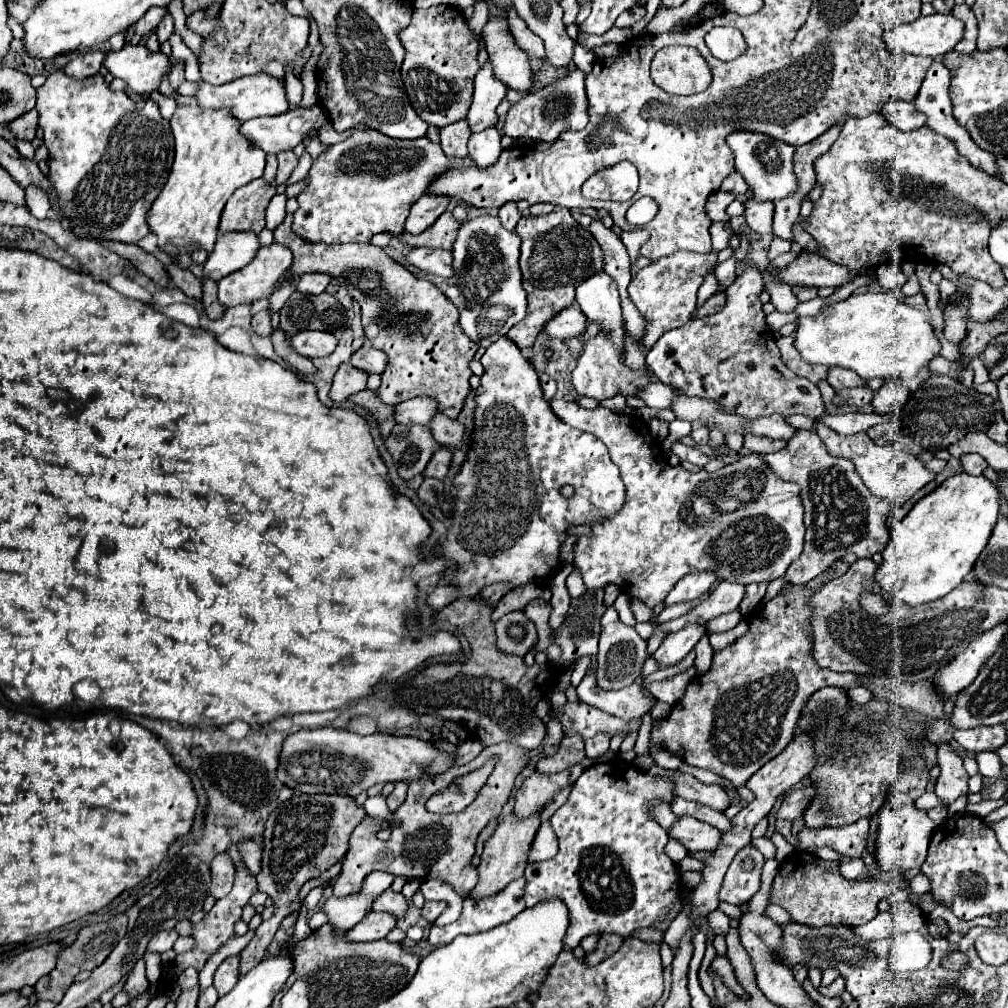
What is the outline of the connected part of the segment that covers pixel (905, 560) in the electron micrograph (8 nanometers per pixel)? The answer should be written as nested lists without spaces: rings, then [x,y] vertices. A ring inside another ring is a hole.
[[[967,472],[947,478],[939,488],[923,496],[911,508],[911,512],[891,528],[891,538],[883,552],[883,564],[877,568],[875,574],[877,582],[897,600],[911,606],[943,598],[973,570],[975,560],[987,546],[987,540],[997,524],[997,518],[999,518],[999,492],[991,480],[987,480],[985,476],[971,476]]]

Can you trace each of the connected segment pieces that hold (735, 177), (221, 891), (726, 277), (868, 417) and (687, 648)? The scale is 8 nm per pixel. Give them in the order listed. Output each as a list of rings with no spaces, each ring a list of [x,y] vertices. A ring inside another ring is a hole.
[[[733,172],[723,180],[721,190],[723,192],[733,192],[737,196],[737,194],[745,194],[747,192],[747,184],[745,184],[745,180],[743,180],[743,176],[739,172]]]
[[[219,854],[211,862],[211,896],[213,898],[223,898],[229,894],[233,886],[233,876],[235,876],[235,866],[229,854]]]
[[[731,258],[731,260],[721,262],[721,264],[715,266],[715,276],[717,276],[717,280],[719,280],[719,284],[721,284],[723,288],[731,286],[731,282],[735,280],[735,271],[736,258]]]
[[[853,412],[853,414],[837,414],[837,416],[827,414],[827,416],[821,416],[817,420],[823,422],[827,428],[849,436],[849,434],[855,434],[855,432],[857,434],[859,432],[867,432],[871,426],[879,424],[879,420],[887,420],[887,418],[891,418],[891,416],[879,416],[875,412],[871,412],[871,414]]]
[[[703,622],[689,624],[689,626],[685,626],[683,630],[669,634],[669,636],[661,642],[661,646],[659,646],[657,652],[653,654],[653,658],[659,662],[661,668],[673,666],[673,664],[679,662],[683,656],[687,656],[687,654],[695,648],[697,640],[699,640],[701,636],[705,636],[705,634],[707,634],[707,628],[705,628]]]

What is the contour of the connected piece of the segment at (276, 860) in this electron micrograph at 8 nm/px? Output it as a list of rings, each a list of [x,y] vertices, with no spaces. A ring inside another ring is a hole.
[[[295,794],[291,800],[279,806],[275,814],[267,820],[267,830],[263,834],[263,870],[257,876],[259,890],[269,894],[271,900],[277,904],[277,910],[273,918],[265,920],[259,928],[255,938],[249,942],[249,946],[239,954],[239,976],[247,974],[251,968],[255,968],[267,954],[267,946],[271,944],[275,932],[279,930],[279,922],[299,910],[297,894],[299,888],[311,880],[319,878],[323,872],[327,872],[331,866],[343,860],[347,854],[347,842],[349,834],[355,830],[355,826],[365,818],[365,810],[355,806],[353,798],[347,796],[327,796],[327,794]]]

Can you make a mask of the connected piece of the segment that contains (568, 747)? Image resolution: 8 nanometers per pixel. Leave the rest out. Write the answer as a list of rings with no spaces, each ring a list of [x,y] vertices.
[[[565,734],[565,738],[561,740],[559,752],[551,758],[537,762],[537,772],[557,774],[557,772],[563,772],[575,764],[581,764],[583,758],[585,758],[585,744],[579,738],[579,734]]]

